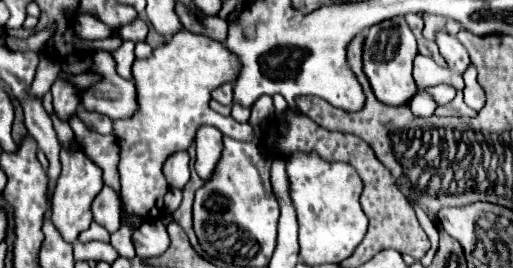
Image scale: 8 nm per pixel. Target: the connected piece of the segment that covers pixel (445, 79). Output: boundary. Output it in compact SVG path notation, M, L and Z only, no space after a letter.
M420 54L414 60L414 80L420 88L436 86L436 84L452 84L456 90L462 90L465 87L460 74L452 72L450 68L440 68L432 58L426 58Z

